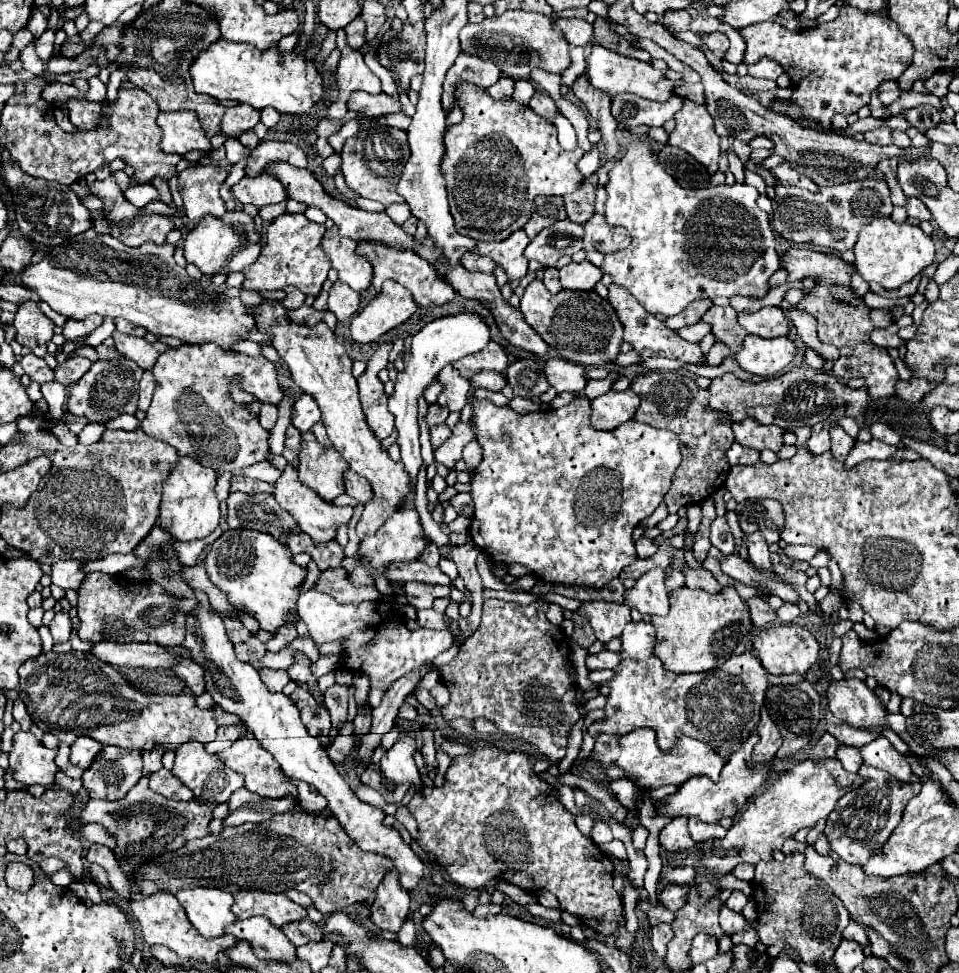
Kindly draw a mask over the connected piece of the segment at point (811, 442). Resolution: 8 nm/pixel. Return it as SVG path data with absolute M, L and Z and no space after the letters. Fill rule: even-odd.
M817 422L811 428L811 438L807 440L807 448L813 450L815 454L827 452L829 450L829 442L831 442L829 430L831 430L831 422Z

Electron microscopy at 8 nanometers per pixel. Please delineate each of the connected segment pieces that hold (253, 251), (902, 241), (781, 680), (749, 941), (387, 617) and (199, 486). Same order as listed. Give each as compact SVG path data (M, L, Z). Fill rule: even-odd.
M247 244L245 250L239 250L239 254L229 262L229 272L245 270L247 266L251 266L251 264L257 260L259 252L261 252L259 244Z
M875 218L871 224L863 226L859 240L855 244L855 266L865 282L877 282L879 286L893 290L909 282L923 268L935 260L935 248L931 236L927 236L919 226L897 224L891 218Z
M768 674L769 683L772 685L787 685L787 684L796 684L802 681L802 676L799 674L790 674L783 676L775 676Z
M747 924L747 928L743 930L743 932L739 932L737 934L733 934L731 936L732 943L734 945L737 944L745 944L747 946L754 947L755 944L759 941L758 935L752 929L750 924Z
M309 590L299 596L297 612L309 628L309 636L317 642L341 642L341 666L355 672L367 674L371 680L369 706L377 708L389 690L389 686L409 672L421 672L453 644L449 630L409 630L403 616L399 616L385 600L341 604L333 596ZM379 612L383 618L379 620Z
M179 456L177 466L171 470L167 480L163 482L163 498L161 498L161 524L179 540L195 540L209 536L217 526L221 518L219 500L215 498L215 482L217 472L201 466L197 460Z

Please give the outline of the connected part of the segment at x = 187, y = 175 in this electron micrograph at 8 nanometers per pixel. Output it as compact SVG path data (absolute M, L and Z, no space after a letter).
M189 166L179 174L179 186L183 196L183 208L191 222L197 224L203 216L223 216L227 212L225 200L219 196L219 188L227 178L227 170L221 166Z

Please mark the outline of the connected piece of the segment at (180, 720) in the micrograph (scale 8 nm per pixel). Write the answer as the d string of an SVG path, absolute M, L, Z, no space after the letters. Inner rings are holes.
M43 652L37 658L29 658L27 662L23 662L23 666L19 668L19 676L21 676L19 698L25 702L33 722L41 730L55 734L67 746L79 734L89 734L99 742L123 748L185 744L189 740L207 744L215 740L219 728L215 720L215 710L199 708L191 694L179 696L143 694L131 688L127 680L112 665L95 658L91 652L67 652L67 654ZM73 666L75 674L71 674ZM79 666L83 666L81 672L77 670ZM107 681L119 681L115 682L119 698L115 698L115 690L107 686Z

